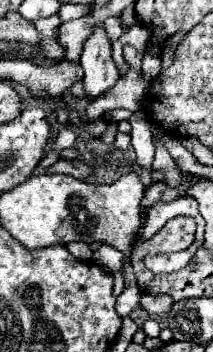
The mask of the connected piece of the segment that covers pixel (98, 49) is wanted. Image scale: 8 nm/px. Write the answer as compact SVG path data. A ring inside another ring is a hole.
M98 26L86 40L80 54L80 64L84 68L84 92L90 100L106 94L118 82L120 74L112 60L112 48L102 26Z

